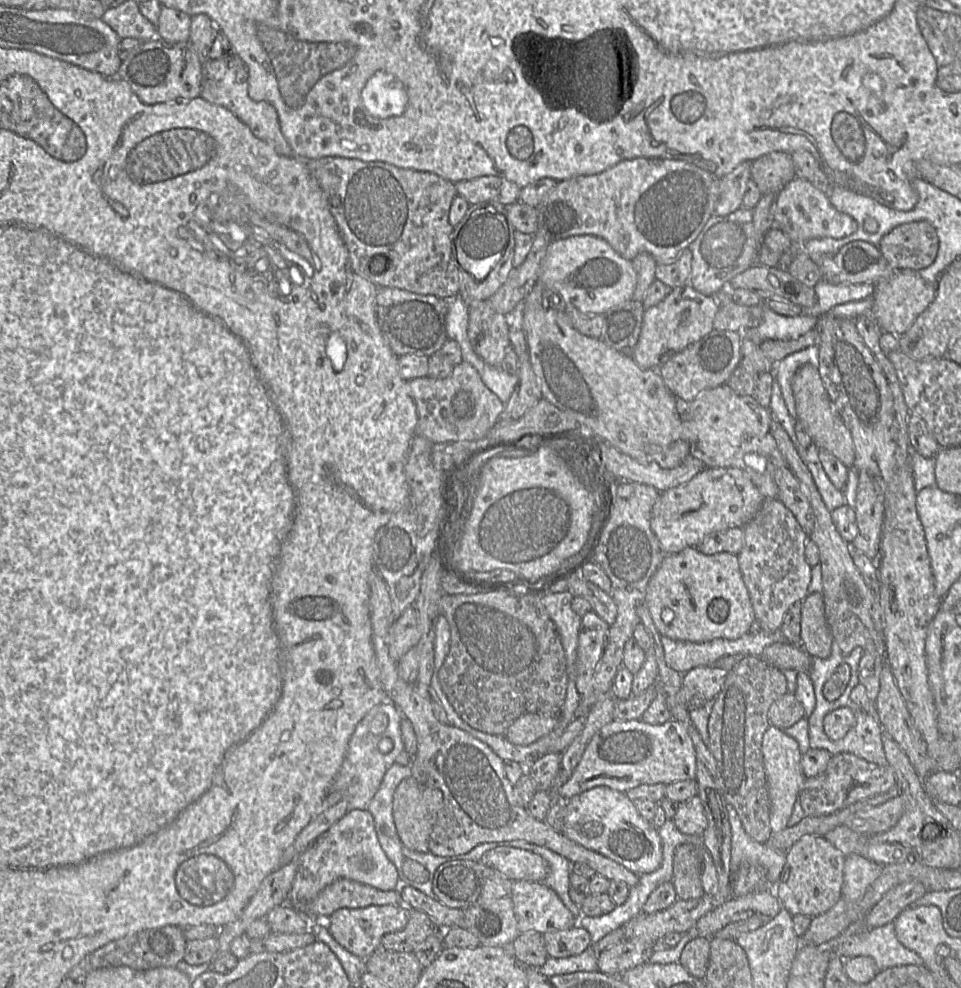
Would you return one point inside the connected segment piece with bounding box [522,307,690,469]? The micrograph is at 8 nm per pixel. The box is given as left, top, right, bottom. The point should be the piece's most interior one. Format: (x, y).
(607, 393)

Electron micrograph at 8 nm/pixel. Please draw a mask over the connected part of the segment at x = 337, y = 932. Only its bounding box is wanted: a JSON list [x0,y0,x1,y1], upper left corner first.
[325,898,410,959]

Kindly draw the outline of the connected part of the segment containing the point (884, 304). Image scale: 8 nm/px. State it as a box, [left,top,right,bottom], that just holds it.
[869,270,936,336]

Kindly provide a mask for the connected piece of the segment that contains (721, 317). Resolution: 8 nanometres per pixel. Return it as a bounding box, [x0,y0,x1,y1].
[713,300,763,332]

